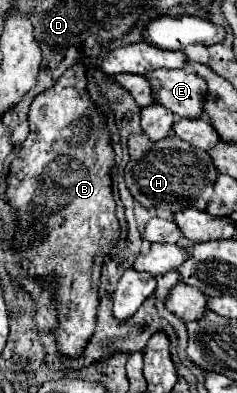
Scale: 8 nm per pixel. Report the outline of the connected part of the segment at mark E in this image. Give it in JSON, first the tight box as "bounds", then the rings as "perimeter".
{"bounds":[144,66,206,118],"perimeter":[[[190,66],[178,70],[150,70],[144,74],[152,94],[166,110],[180,118],[202,118],[202,100],[206,100],[206,82]]]}

